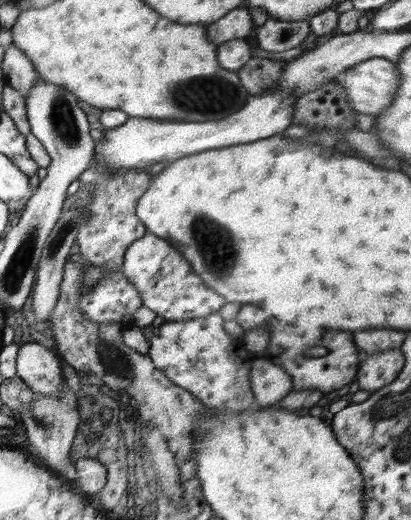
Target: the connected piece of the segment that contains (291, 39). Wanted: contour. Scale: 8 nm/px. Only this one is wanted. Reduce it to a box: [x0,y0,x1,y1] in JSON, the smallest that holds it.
[259,19,309,53]

